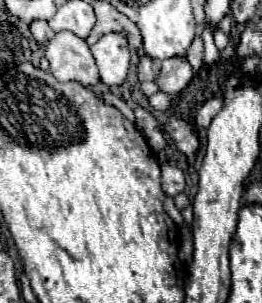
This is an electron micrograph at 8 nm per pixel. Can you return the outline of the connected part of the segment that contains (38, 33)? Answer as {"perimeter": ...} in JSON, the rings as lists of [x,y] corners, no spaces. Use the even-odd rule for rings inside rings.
{"perimeter":[[[38,19],[34,23],[30,23],[30,31],[32,31],[32,35],[34,35],[34,39],[38,43],[44,43],[46,39],[50,39],[54,35],[54,31],[48,27],[48,23],[46,21],[38,21]]]}

